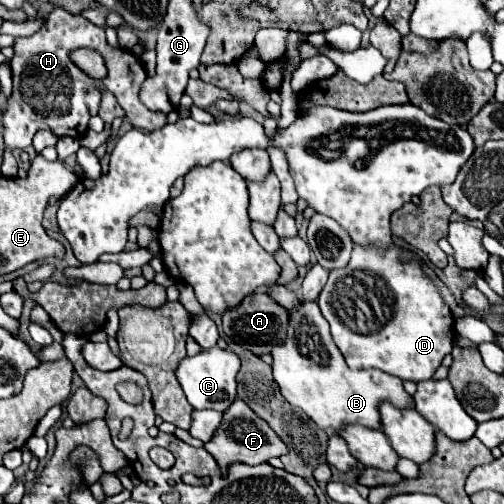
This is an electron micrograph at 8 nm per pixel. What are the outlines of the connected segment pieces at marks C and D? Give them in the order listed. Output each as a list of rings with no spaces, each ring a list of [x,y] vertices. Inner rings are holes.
[[[205,349],[193,357],[185,357],[177,367],[177,379],[183,387],[183,393],[187,401],[195,409],[215,409],[215,411],[227,411],[229,405],[235,401],[235,389],[237,389],[237,373],[239,373],[241,361],[239,357],[229,349]]]
[[[355,247],[349,265],[329,273],[329,281],[317,303],[331,325],[333,341],[351,369],[379,369],[405,381],[419,383],[433,377],[443,357],[449,355],[455,345],[455,317],[447,305],[443,305],[439,291],[423,277],[417,263],[401,263],[393,249],[381,257],[375,251]],[[355,271],[367,271],[367,295],[363,297],[371,309],[361,307],[359,295],[351,293],[351,287],[353,291],[359,287],[351,279]]]

